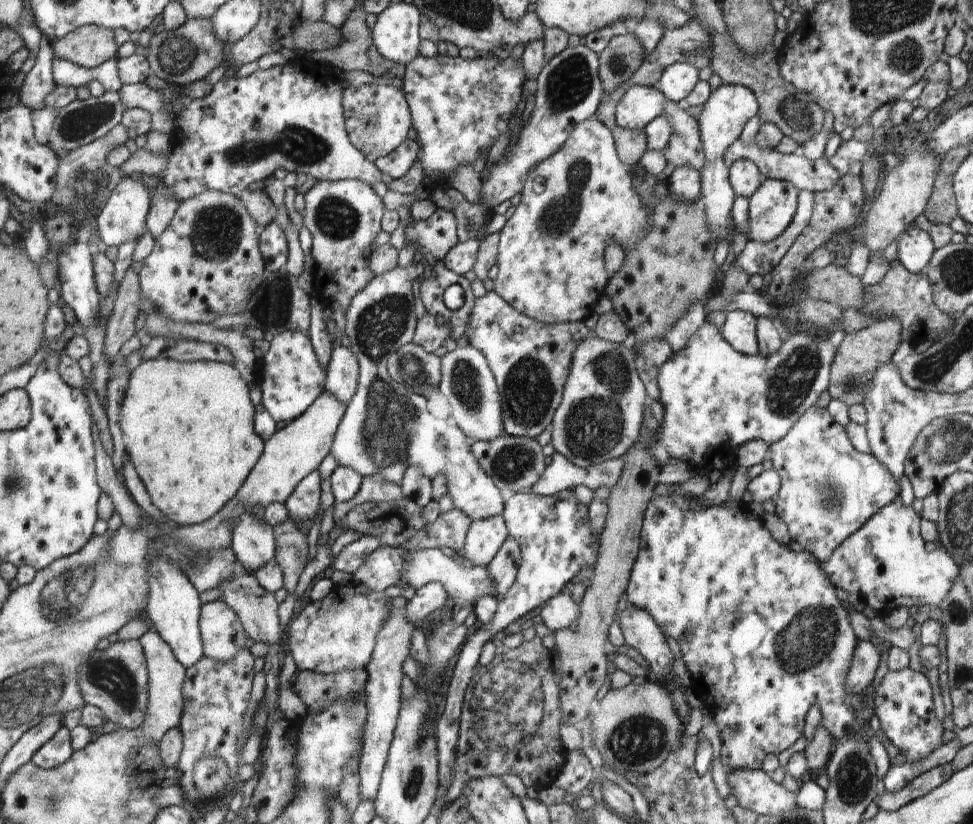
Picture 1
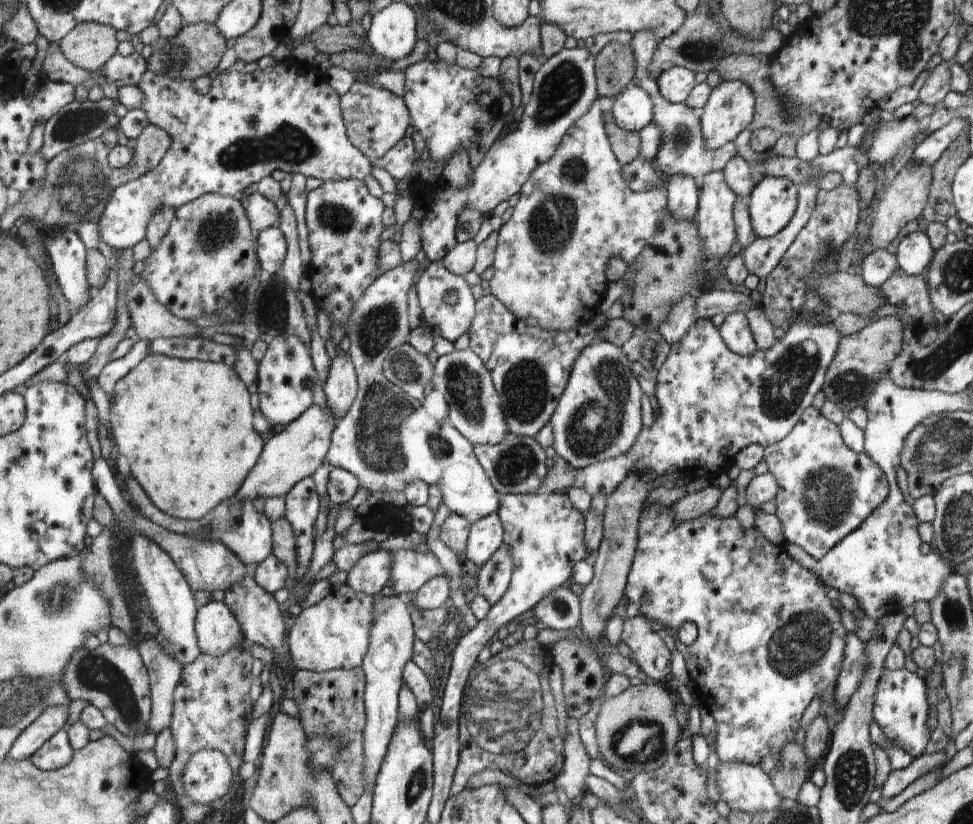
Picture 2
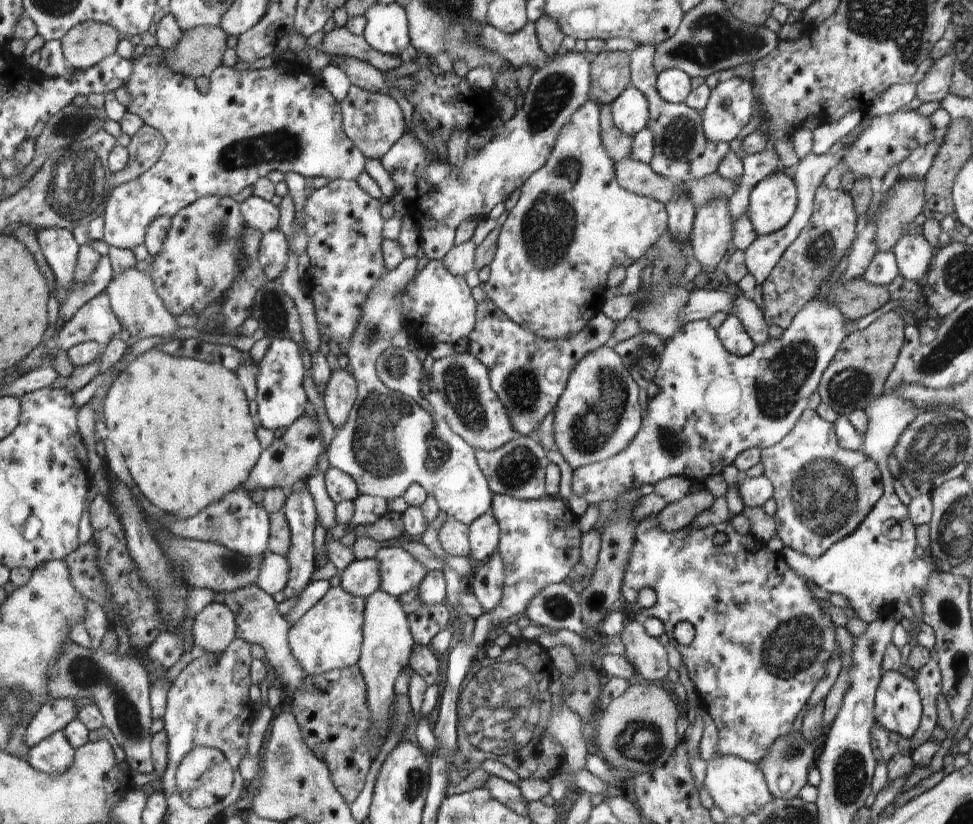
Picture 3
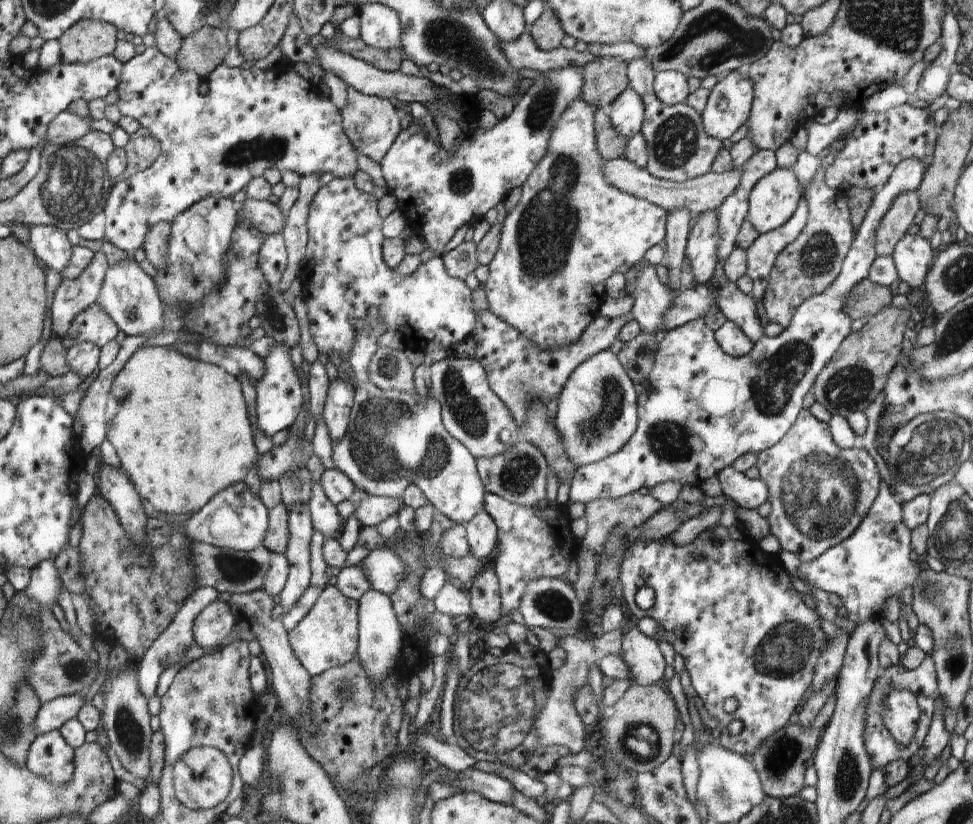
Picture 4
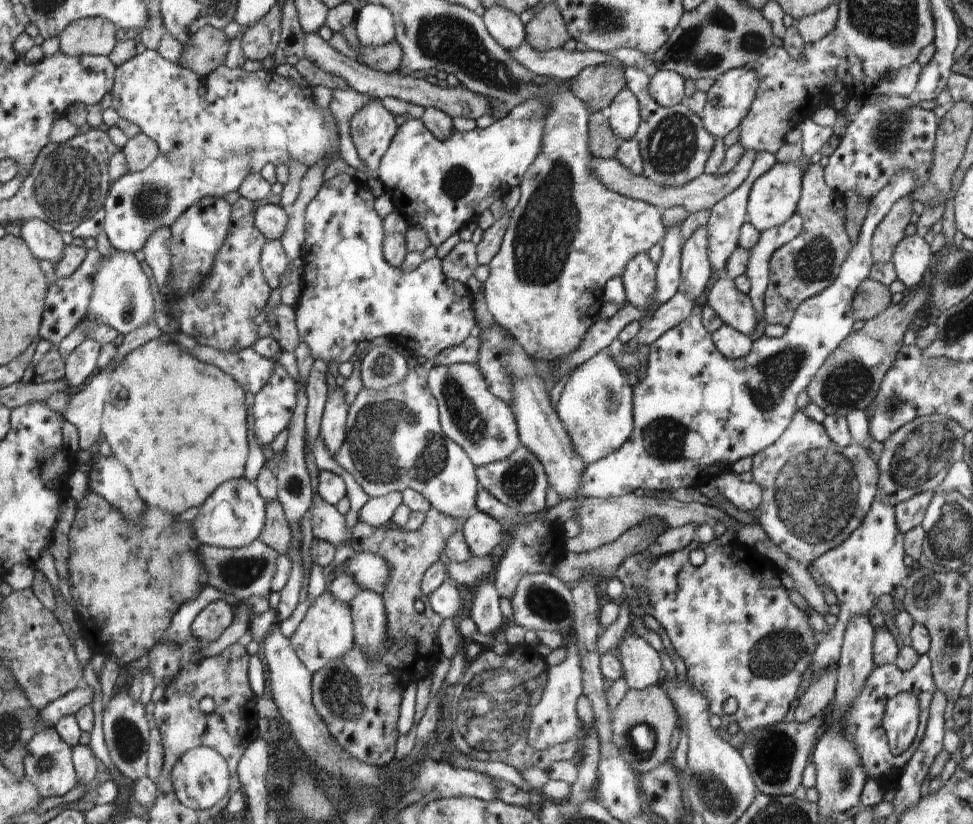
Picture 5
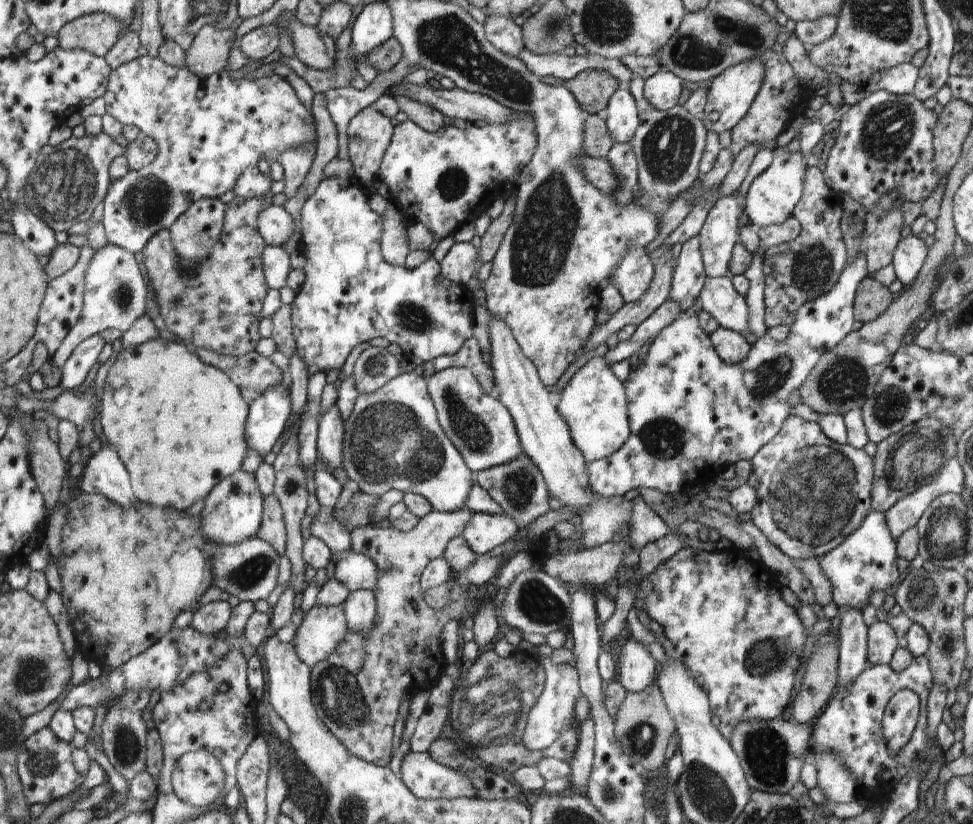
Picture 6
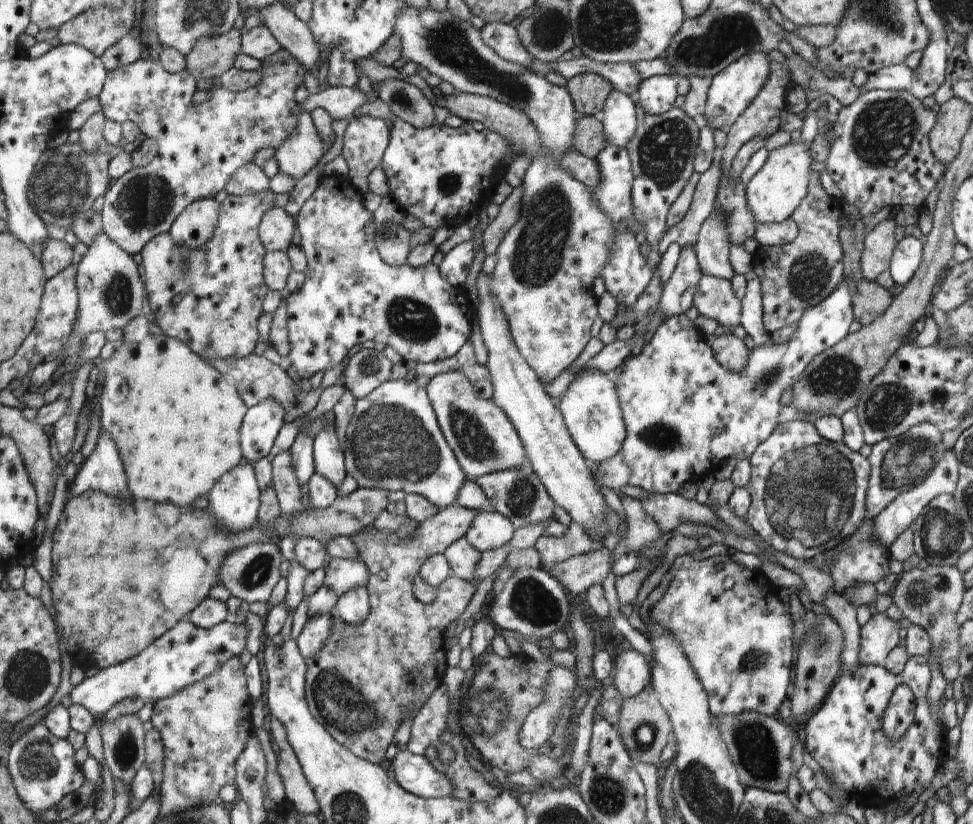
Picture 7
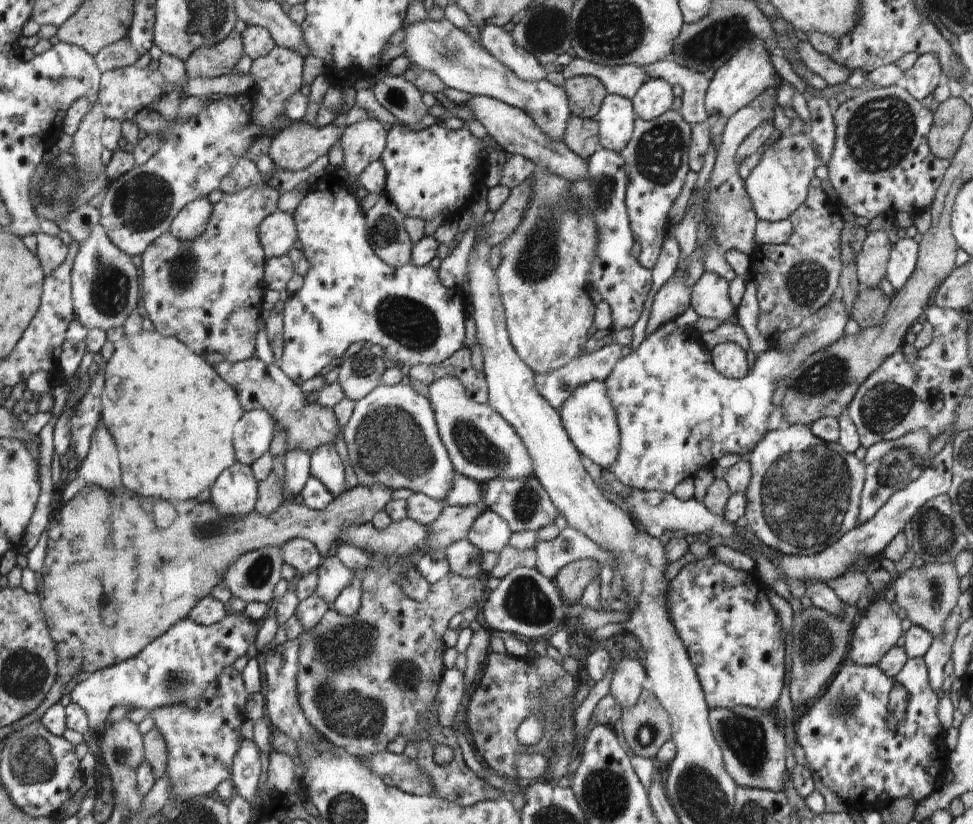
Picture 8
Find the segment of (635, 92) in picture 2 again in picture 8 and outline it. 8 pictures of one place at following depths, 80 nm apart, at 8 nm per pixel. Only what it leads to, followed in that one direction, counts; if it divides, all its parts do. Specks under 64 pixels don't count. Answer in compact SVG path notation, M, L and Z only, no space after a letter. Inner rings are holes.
M607 94L599 108L599 146L621 153L631 142L635 130L636 112L626 97Z

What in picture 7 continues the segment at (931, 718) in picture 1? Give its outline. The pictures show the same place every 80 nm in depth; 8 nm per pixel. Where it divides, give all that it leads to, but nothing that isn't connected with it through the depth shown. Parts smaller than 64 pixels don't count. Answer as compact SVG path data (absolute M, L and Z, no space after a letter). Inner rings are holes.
M899 684L892 693L883 715L884 734L897 741L912 724L915 712L913 692L905 685Z

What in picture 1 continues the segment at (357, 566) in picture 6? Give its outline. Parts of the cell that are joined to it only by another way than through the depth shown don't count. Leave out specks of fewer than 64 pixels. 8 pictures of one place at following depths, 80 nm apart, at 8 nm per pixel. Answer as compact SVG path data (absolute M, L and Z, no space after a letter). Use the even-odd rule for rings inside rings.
M420 549L408 553L401 572L402 585L415 590L428 583L440 582L447 595L455 601L457 608L473 604L481 596L495 595L495 582L491 580L486 567L473 565L466 568L460 563L459 558L452 560L438 549Z

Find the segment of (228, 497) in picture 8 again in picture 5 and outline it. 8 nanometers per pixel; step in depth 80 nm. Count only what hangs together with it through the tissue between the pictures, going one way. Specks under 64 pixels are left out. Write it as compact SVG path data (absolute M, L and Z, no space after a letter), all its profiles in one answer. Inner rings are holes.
M246 477L230 479L216 488L214 494L201 504L198 515L190 523L195 526L196 536L205 545L227 549L247 547L263 532L266 523L266 500L256 484Z

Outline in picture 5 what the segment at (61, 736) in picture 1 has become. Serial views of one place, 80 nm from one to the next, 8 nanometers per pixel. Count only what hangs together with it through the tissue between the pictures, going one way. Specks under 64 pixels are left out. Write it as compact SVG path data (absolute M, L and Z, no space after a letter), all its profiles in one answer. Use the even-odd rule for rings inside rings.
M46 727L36 732L25 747L25 751L23 760L25 778L39 789L41 797L64 796L68 790L72 790L78 784L79 778L76 778L74 766L72 766L73 752L56 729Z

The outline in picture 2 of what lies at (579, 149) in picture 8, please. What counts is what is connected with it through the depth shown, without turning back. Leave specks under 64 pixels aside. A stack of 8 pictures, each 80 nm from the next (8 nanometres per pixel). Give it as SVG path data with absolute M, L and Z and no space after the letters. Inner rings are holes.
M604 113L604 122L613 152L619 163L626 166L631 160L639 158L641 144L639 134L637 132L621 129L608 113Z

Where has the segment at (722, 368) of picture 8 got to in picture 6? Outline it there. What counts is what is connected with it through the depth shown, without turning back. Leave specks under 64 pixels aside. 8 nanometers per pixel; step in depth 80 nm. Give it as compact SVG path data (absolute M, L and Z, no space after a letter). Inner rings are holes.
M718 327L710 337L715 351L729 365L742 362L750 352L751 344L746 341L744 334L732 329Z

